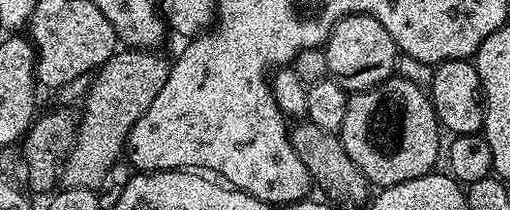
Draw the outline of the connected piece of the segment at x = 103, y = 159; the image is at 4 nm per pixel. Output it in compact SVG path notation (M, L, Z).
M133 48L119 49L115 54L108 59L102 66L98 67L95 82L89 83L82 106L82 119L79 117L76 122L76 133L72 139L72 145L69 147L68 153L62 163L62 173L60 175L61 181L66 186L79 186L80 188L88 188L94 190L102 181L107 181L110 178L110 169L119 161L118 153L121 155L126 148L126 139L130 137L130 130L136 124L136 120L140 120L140 116L144 116L144 112L148 112L148 104L152 104L152 100L156 100L156 92L160 92L160 88L164 88L164 80L168 80L170 75L170 67L172 65L171 59L165 58L164 55L158 54L162 52L155 52L154 50L135 50Z

